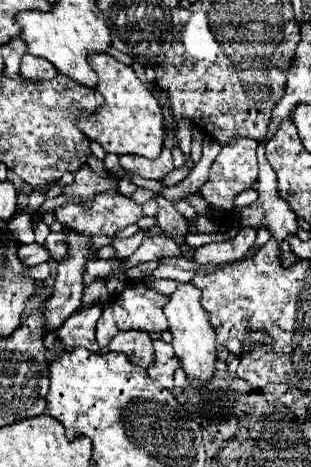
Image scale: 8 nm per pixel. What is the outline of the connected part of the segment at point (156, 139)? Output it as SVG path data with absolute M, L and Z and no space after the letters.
M91 54L91 66L95 68L99 82L95 90L105 98L103 106L99 106L91 114L79 116L75 122L79 130L89 138L99 142L105 152L113 154L139 154L145 158L157 158L163 148L163 112L155 96L145 88L145 84L135 76L133 68L105 54Z

